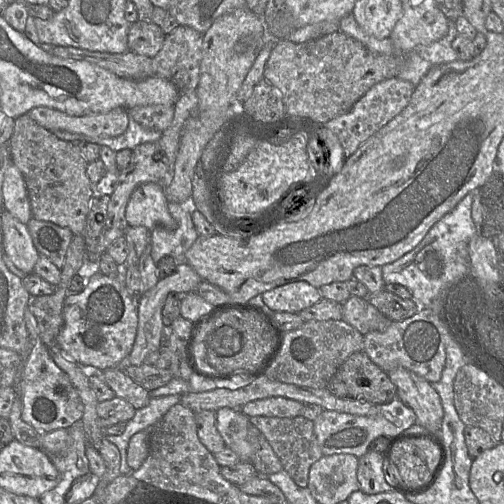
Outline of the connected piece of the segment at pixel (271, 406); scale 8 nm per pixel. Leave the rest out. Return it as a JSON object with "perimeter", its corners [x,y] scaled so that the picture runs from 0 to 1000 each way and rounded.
{"perimeter":[[[540,788],[494,798],[478,810],[478,817],[494,829],[504,825],[583,829],[597,825],[601,804],[563,788]]]}

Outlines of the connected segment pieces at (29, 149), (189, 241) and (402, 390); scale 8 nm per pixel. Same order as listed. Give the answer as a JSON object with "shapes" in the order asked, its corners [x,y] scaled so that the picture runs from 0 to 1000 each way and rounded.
{"shapes":[[[[56,226],[30,236],[20,276],[22,319],[42,339],[65,435],[97,438],[161,466],[185,387],[187,369],[171,343],[175,321],[153,284],[121,278],[105,262],[73,246]]],[[[333,401],[333,417],[351,442],[347,456],[329,456],[321,450],[308,450],[298,456],[300,510],[312,524],[323,510],[339,508],[353,524],[367,520],[367,504],[393,472],[395,464],[385,448],[381,427],[359,413],[357,403]]],[[[788,730],[768,742],[786,768],[786,788],[823,819],[825,841],[845,849],[843,859],[875,871],[871,853],[879,810],[859,764],[804,730]]]]}

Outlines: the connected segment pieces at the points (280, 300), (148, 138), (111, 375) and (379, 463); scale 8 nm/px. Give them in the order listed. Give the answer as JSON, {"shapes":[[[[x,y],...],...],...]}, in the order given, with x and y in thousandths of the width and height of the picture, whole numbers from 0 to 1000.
{"shapes":[[[[581,558],[520,583],[524,603],[532,617],[558,617],[593,621],[637,595],[631,571],[607,558]]],[[[256,226],[254,254],[242,268],[216,274],[185,274],[169,270],[169,280],[192,284],[196,290],[208,288],[220,298],[236,302],[246,296],[264,298],[282,284],[308,282],[319,268],[319,260],[280,250]]],[[[226,728],[204,734],[202,752],[238,788],[258,800],[270,813],[286,810],[298,796],[296,778],[266,758],[242,732]]],[[[728,895],[710,913],[708,950],[714,974],[730,982],[778,974],[762,946],[760,899]]]]}

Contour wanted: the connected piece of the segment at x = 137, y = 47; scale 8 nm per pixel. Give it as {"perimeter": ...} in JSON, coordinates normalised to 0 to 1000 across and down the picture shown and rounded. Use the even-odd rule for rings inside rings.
{"perimeter":[[[272,42],[256,58],[256,101],[306,115],[319,99],[327,73],[317,52],[304,44]]]}

